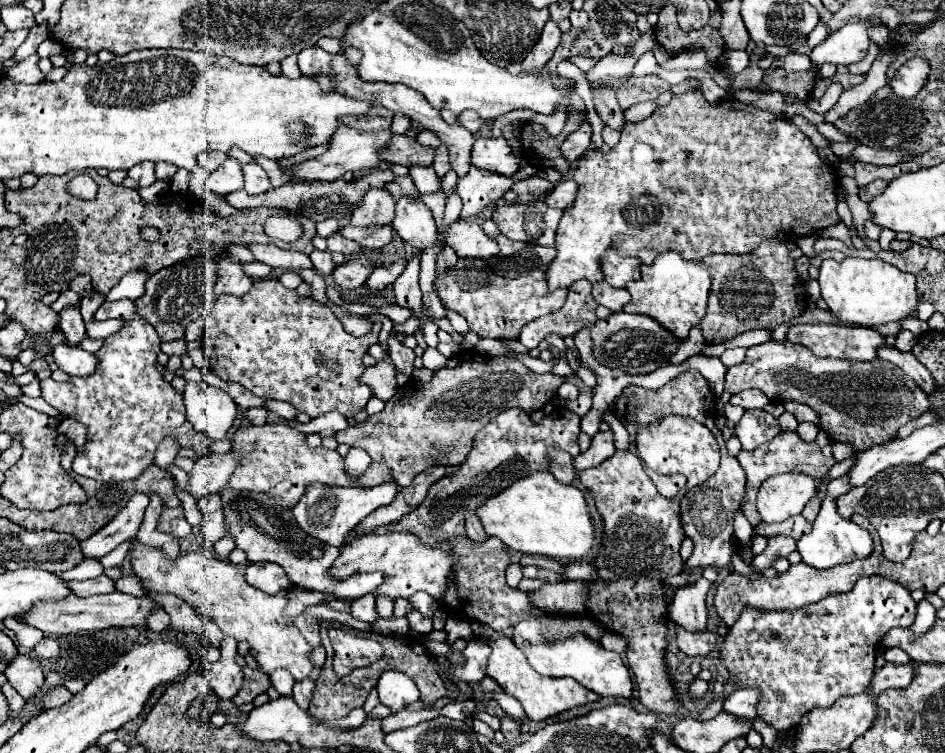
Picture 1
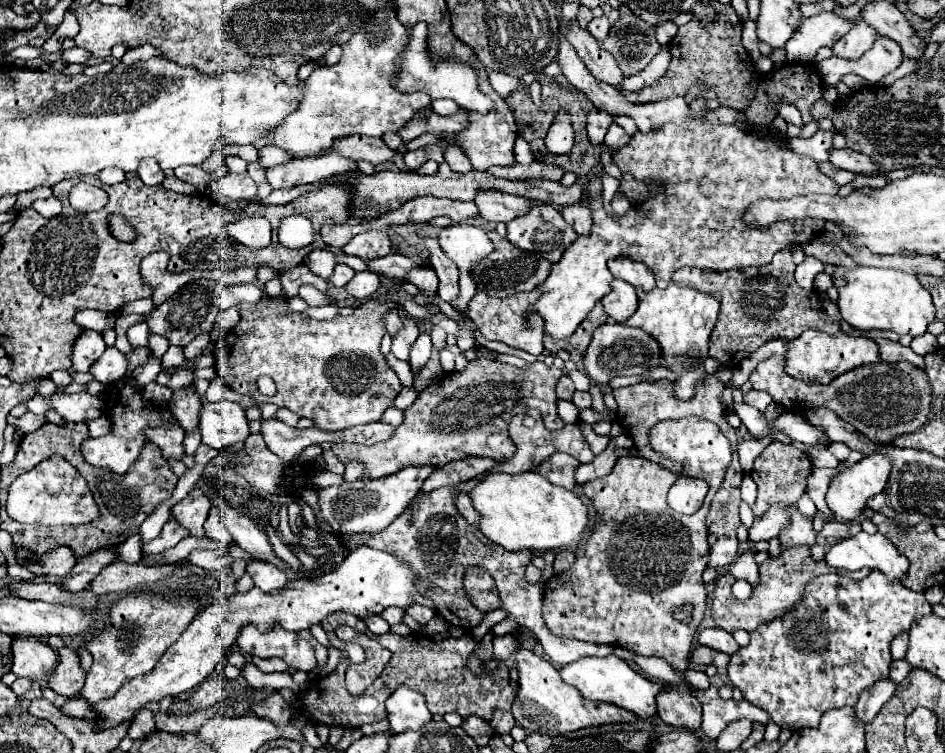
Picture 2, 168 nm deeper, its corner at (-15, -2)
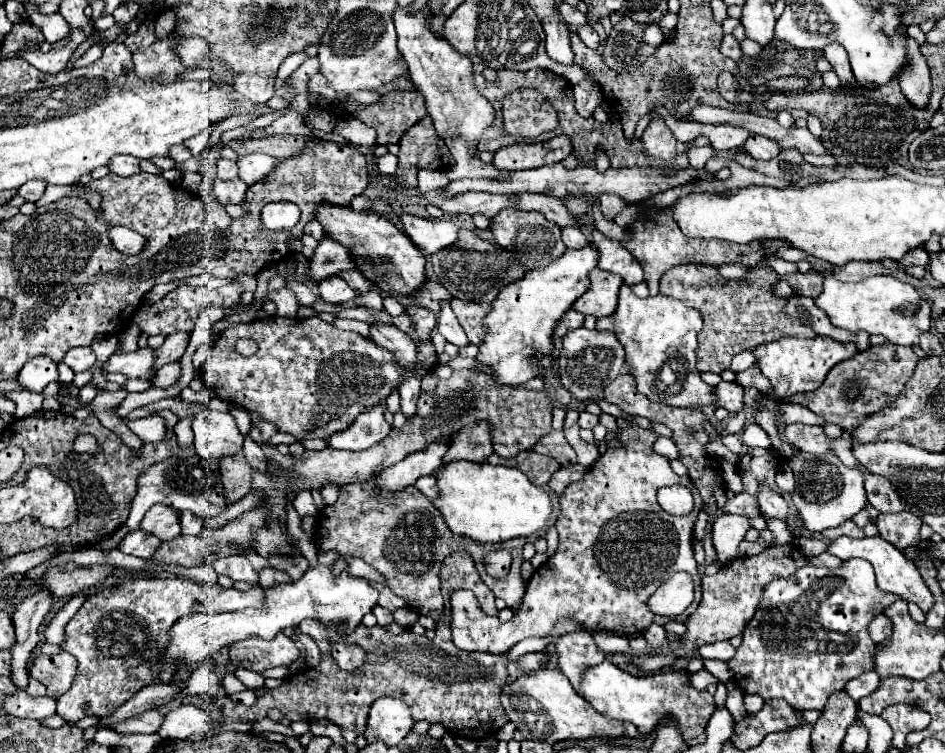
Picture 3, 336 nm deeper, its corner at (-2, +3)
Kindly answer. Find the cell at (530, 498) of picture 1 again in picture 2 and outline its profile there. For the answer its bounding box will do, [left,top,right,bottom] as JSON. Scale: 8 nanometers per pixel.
[471,472,589,552]

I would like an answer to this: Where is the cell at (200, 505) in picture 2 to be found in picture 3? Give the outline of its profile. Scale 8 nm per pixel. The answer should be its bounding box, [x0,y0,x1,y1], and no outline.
[140,505,180,541]

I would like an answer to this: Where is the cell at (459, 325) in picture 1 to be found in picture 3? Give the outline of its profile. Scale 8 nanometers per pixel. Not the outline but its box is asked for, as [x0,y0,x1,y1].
[400,215,458,257]

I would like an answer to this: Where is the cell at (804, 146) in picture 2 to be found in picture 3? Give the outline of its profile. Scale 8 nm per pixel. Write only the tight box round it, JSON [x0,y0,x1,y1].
[744,135,780,161]

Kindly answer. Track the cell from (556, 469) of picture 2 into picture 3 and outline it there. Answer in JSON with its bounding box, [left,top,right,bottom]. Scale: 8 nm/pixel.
[488,451,560,487]

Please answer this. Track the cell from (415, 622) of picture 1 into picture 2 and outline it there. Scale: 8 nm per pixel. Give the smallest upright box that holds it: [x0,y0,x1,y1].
[407,604,435,624]

